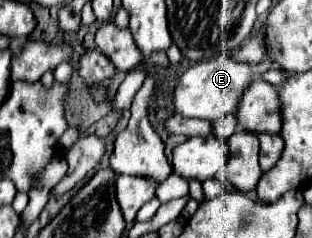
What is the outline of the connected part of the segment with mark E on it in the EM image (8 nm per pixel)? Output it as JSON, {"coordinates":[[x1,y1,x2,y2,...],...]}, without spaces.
{"coordinates":[[218,55,214,59,200,61,180,77,174,91,174,109,184,117,196,117,206,121,214,121,228,113,236,113,240,97,254,81,254,75,262,75,272,67,274,67,272,59,264,59,260,63,244,63,236,61,230,55]]}

